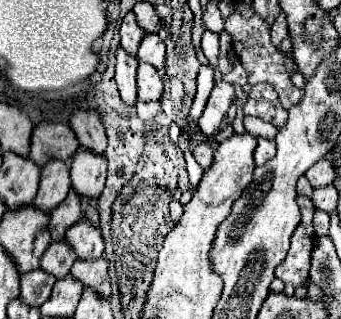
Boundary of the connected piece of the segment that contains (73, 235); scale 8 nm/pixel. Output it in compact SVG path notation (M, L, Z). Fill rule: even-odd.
M83 218L79 220L79 224L73 224L71 228L67 228L67 242L71 244L71 248L75 250L77 258L99 258L103 254L103 236L99 232L99 228Z

